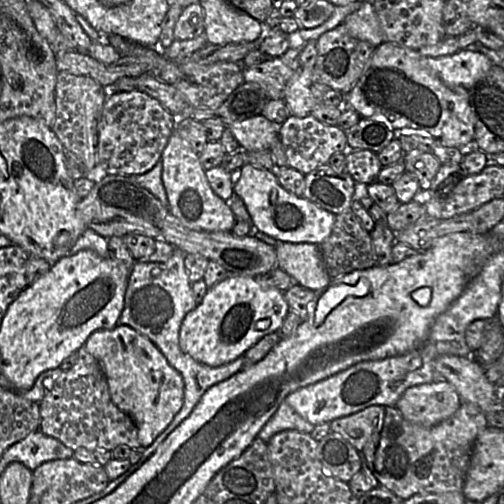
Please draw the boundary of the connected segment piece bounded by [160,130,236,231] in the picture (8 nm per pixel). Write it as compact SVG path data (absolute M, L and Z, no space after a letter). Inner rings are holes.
M174 130L165 146L161 162L162 182L172 215L185 226L202 231L231 231L236 218L229 204L216 195L210 187L199 155Z

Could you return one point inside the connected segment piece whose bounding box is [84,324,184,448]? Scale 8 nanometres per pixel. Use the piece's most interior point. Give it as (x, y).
(141, 382)

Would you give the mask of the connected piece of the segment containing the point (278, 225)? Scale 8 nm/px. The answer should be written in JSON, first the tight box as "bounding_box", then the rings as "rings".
{"bounding_box":[233,164,336,245],"rings":[[[245,164],[233,190],[244,202],[251,224],[278,241],[321,245],[330,236],[336,221],[335,214],[285,190],[273,172],[262,167]]]}

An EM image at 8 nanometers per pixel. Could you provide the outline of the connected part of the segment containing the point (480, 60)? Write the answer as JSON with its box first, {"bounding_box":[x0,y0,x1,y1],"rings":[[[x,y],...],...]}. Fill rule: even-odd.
{"bounding_box":[428,49,494,90],"rings":[[[460,49],[453,55],[428,57],[428,62],[445,85],[449,87],[461,86],[467,90],[473,88],[484,78],[494,65],[485,54],[467,49]]]}

